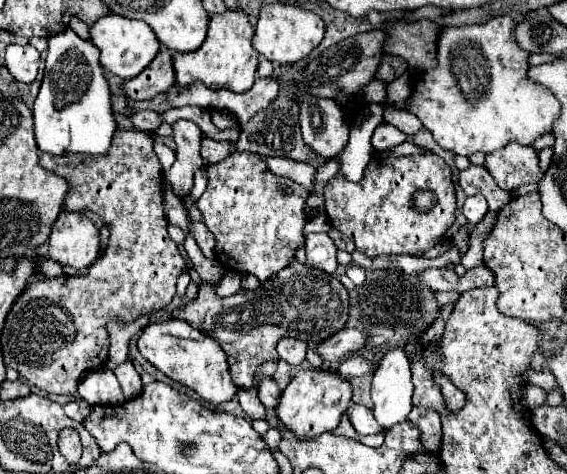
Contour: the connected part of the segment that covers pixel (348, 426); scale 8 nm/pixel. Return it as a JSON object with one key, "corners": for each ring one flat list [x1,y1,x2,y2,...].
{"corners":[[348,414,342,416,340,426,338,426,332,434,334,434,334,436,344,436,344,438,350,438,350,440,358,440,358,434,356,434,356,430,352,428,352,422,348,420]]}

